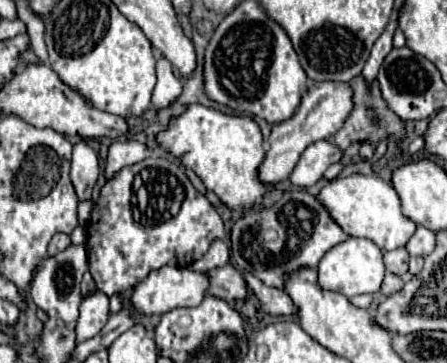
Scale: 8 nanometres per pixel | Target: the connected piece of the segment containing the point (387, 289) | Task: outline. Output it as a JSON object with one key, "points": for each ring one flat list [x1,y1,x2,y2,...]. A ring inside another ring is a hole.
{"points":[[388,273,386,277,384,277,384,281,382,281,382,289,380,289,380,293,382,295,392,295,392,293,398,293,400,289,402,289,402,279,398,277,398,275,394,275,394,273]]}

